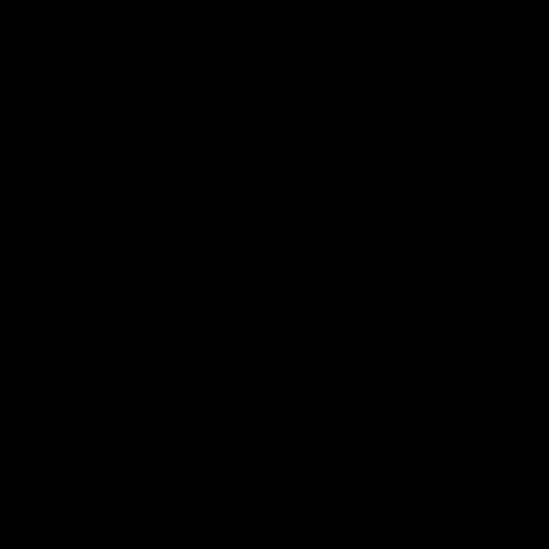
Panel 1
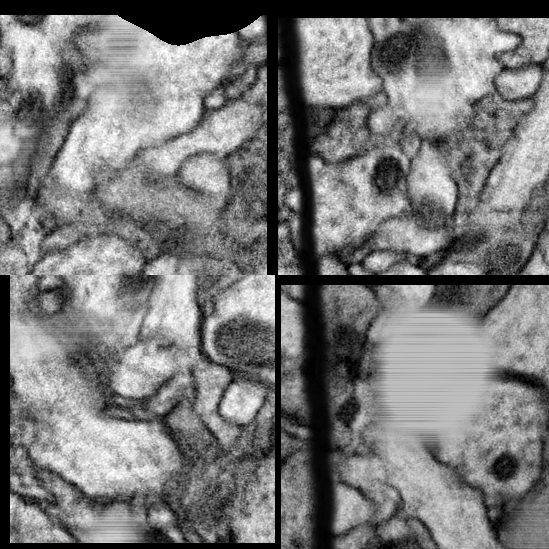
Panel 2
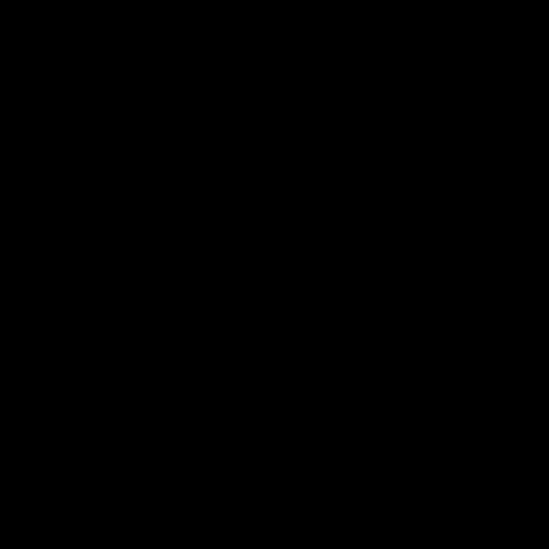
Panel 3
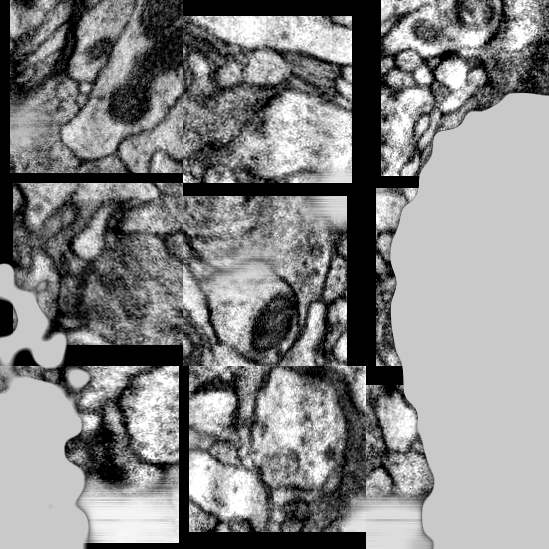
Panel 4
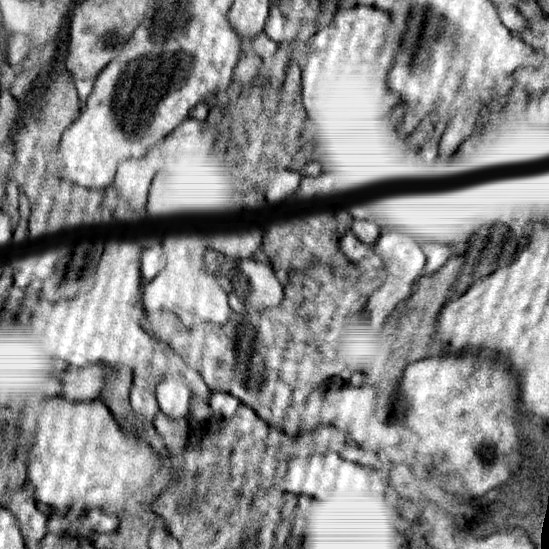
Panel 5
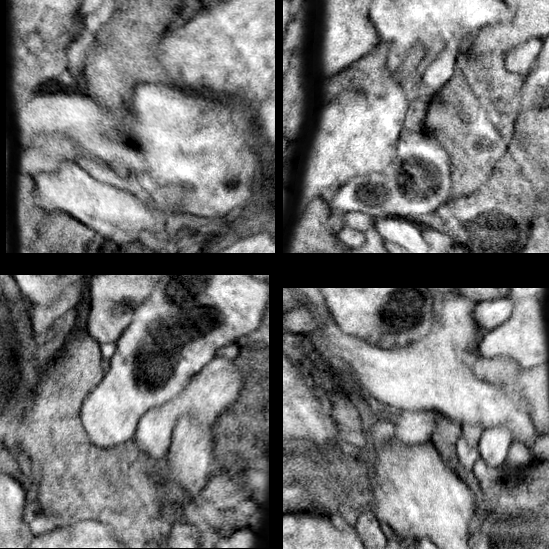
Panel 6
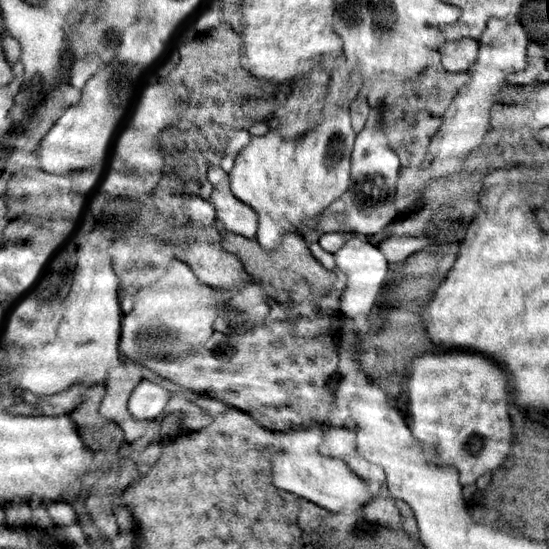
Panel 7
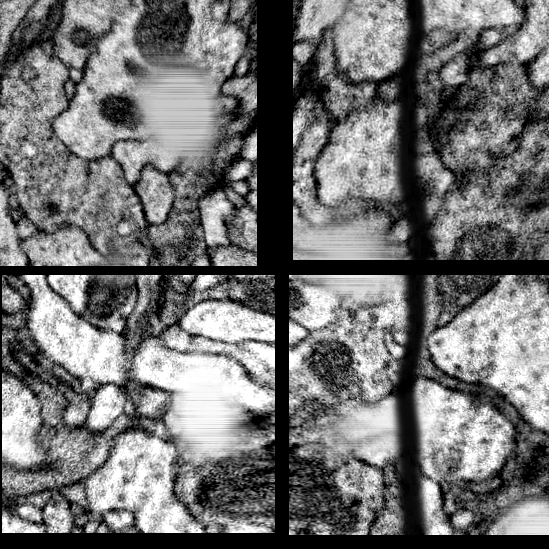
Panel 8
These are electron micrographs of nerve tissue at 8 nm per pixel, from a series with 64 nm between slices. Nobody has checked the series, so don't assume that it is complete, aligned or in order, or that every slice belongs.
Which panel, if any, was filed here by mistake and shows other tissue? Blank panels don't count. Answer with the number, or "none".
none

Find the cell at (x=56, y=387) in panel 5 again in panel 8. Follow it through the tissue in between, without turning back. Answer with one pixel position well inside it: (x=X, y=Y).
(x=76, y=414)

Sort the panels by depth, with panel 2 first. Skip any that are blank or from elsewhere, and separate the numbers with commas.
2, 7, 5, 6, 4, 8

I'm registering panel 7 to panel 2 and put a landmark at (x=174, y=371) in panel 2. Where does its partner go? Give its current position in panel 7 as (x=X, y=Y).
(x=89, y=368)

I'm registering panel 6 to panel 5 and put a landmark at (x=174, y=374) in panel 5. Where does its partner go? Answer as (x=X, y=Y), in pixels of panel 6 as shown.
(x=501, y=419)

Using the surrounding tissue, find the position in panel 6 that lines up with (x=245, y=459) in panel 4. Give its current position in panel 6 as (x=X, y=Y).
(x=128, y=182)

